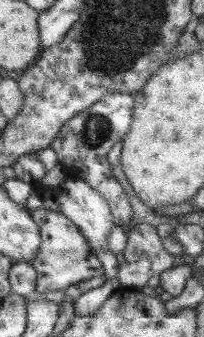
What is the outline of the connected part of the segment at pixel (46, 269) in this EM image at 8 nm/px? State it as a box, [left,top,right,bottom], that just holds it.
[32,207,107,292]

